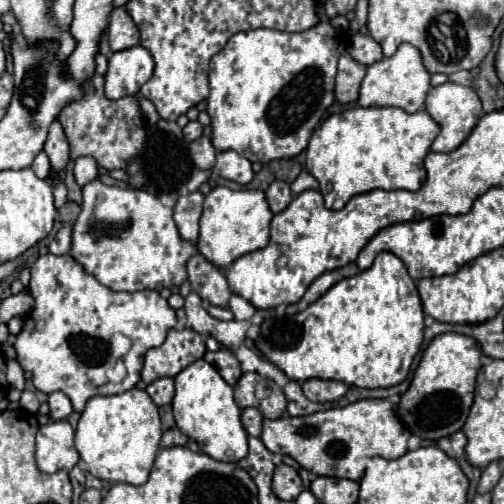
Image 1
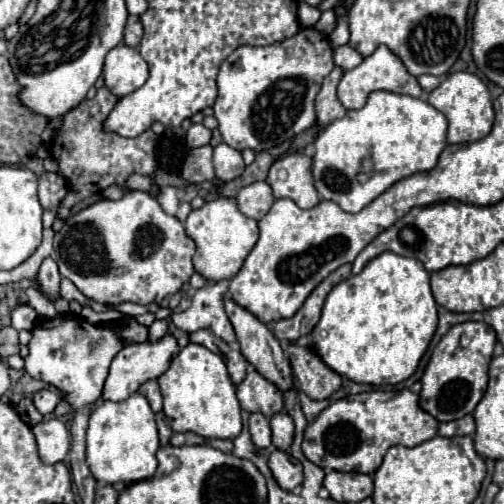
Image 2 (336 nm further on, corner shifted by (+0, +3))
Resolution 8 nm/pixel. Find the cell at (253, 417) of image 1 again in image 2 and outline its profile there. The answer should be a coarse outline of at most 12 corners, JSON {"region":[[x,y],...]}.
{"region":[[251,413],[249,431],[259,449],[271,445],[269,419]]}

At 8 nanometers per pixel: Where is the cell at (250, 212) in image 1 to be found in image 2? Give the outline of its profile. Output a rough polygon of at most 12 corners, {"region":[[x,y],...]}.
{"region":[[233,199],[189,213],[195,271],[231,279],[259,239]]}

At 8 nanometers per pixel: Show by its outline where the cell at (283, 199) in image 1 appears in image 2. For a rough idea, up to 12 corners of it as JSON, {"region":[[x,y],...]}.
{"region":[[265,181],[243,187],[235,201],[243,215],[259,221],[275,203]]}

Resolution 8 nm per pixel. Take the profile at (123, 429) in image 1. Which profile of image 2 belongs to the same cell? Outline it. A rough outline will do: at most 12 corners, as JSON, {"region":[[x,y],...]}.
{"region":[[139,393],[93,409],[87,465],[99,483],[151,479],[160,447]]}

